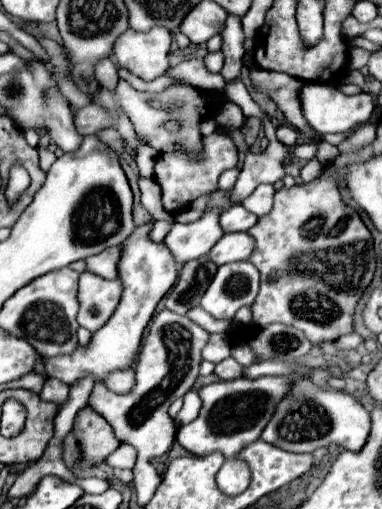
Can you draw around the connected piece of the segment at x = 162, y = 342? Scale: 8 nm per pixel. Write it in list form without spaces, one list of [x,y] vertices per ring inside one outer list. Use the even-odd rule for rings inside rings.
[[[162,310],[146,328],[142,350],[136,358],[136,386],[128,394],[117,394],[103,383],[95,384],[89,405],[106,418],[120,442],[132,444],[138,450],[138,458],[152,460],[170,450],[176,428],[168,416],[168,406],[194,386],[198,378],[198,366],[202,362],[202,348],[208,344],[208,338],[210,334],[190,318]]]

